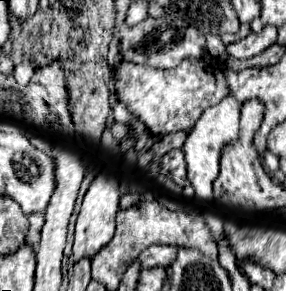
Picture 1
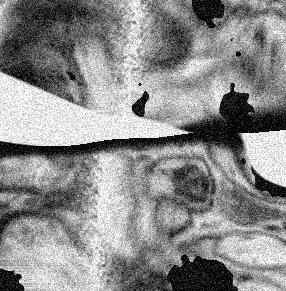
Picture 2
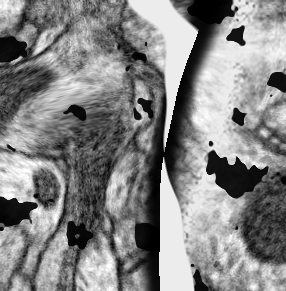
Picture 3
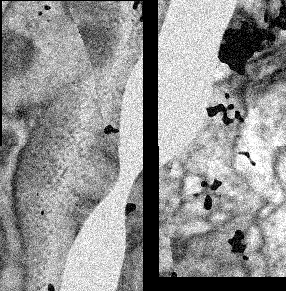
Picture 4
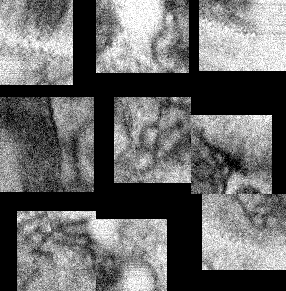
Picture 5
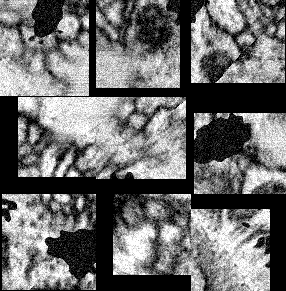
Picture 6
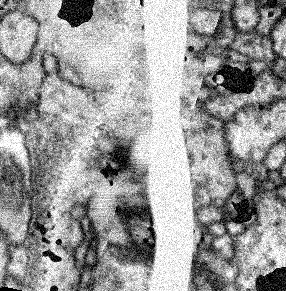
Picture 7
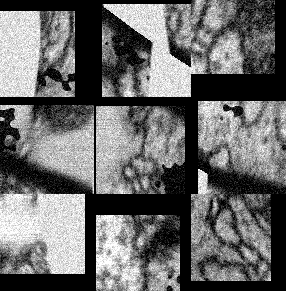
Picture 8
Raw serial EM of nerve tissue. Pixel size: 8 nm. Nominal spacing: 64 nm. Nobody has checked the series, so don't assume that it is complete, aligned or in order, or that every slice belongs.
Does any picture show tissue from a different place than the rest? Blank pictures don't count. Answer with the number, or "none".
2

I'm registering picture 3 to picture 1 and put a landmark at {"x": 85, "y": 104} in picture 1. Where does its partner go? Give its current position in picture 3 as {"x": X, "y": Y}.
{"x": 103, "y": 61}

